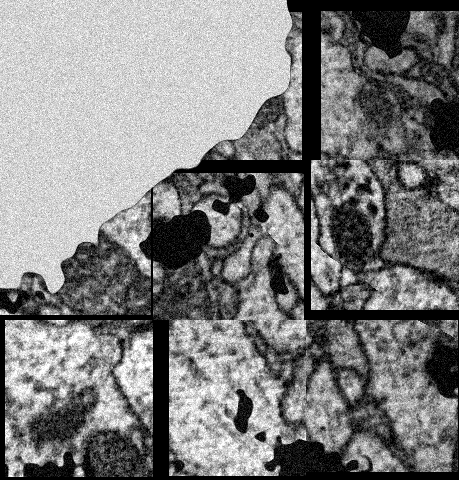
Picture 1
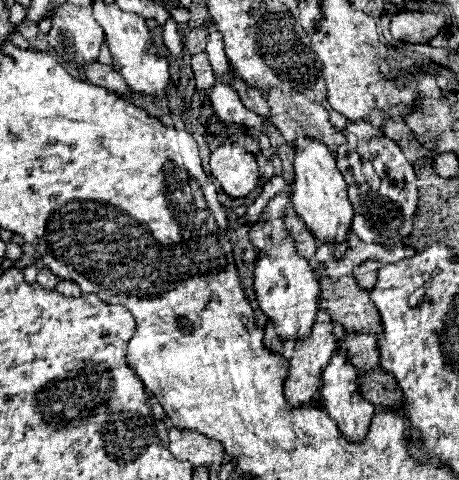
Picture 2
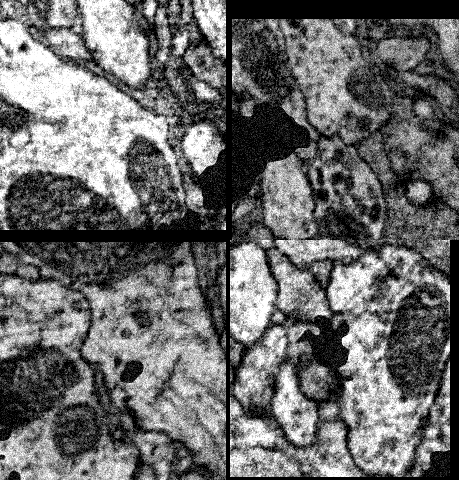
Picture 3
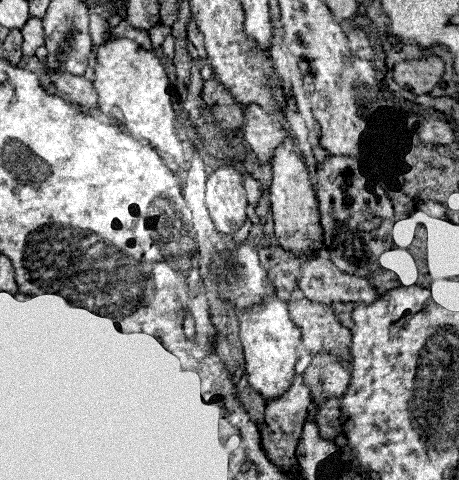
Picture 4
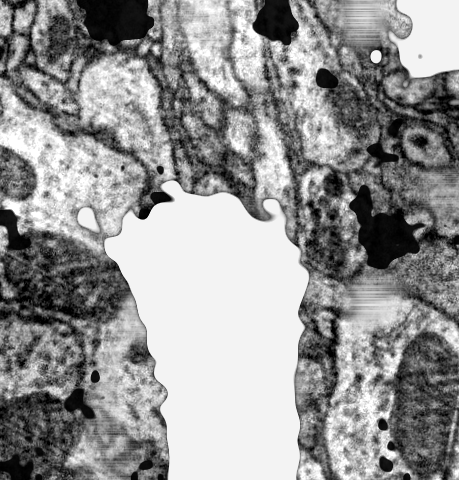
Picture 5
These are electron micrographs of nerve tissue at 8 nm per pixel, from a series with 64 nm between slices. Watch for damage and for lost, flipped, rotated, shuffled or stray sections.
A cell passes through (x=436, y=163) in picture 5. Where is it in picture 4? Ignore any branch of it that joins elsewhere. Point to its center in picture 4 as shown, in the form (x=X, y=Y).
(x=434, y=132)

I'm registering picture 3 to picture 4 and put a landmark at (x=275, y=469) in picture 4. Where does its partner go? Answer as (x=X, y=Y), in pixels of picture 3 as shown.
(x=251, y=422)

